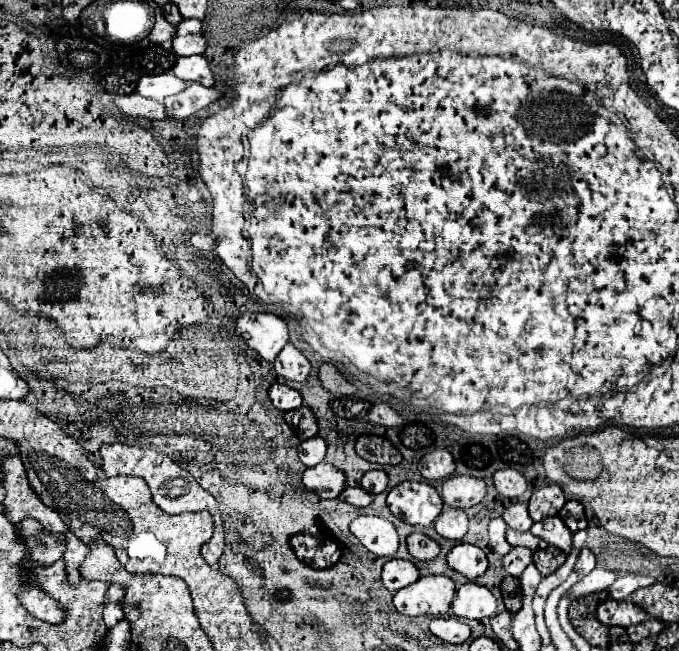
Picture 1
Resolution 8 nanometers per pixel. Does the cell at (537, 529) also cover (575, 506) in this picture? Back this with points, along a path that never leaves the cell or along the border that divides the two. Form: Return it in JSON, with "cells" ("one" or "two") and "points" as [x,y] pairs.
{"cells":"two","points":[[559,515],[562,518],[562,521],[564,521],[564,523],[568,526],[568,529],[570,529],[570,531],[572,531],[573,534]]}

